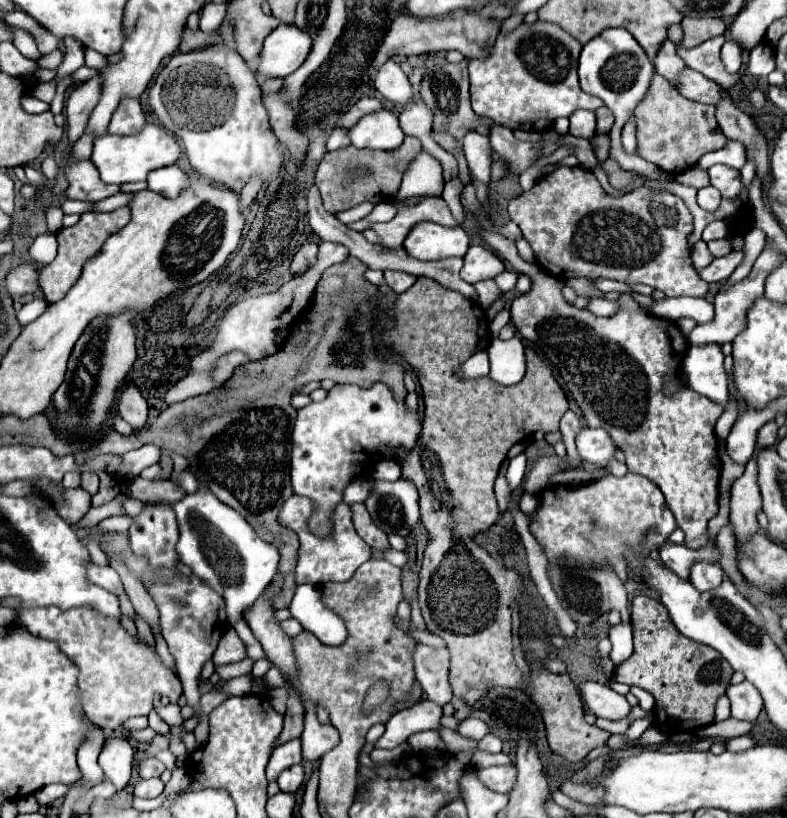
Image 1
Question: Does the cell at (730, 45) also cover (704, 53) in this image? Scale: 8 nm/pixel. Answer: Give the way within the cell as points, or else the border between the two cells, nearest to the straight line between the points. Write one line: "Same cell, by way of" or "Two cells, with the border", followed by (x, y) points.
Two cells, with the border (727, 38), (726, 42), (723, 44), (723, 47), (720, 51), (723, 64), (730, 73), (737, 73), (739, 71)

